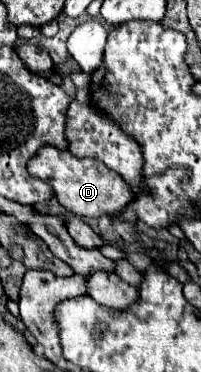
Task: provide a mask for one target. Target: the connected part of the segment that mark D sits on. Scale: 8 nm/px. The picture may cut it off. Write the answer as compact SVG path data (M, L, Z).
M44 146L30 162L28 172L32 176L52 184L58 202L76 216L88 216L88 218L102 218L102 216L116 216L120 214L132 200L136 200L136 192L124 182L124 178L110 170L106 164L100 164L98 160L88 158L76 158L70 152L60 152L58 148Z

